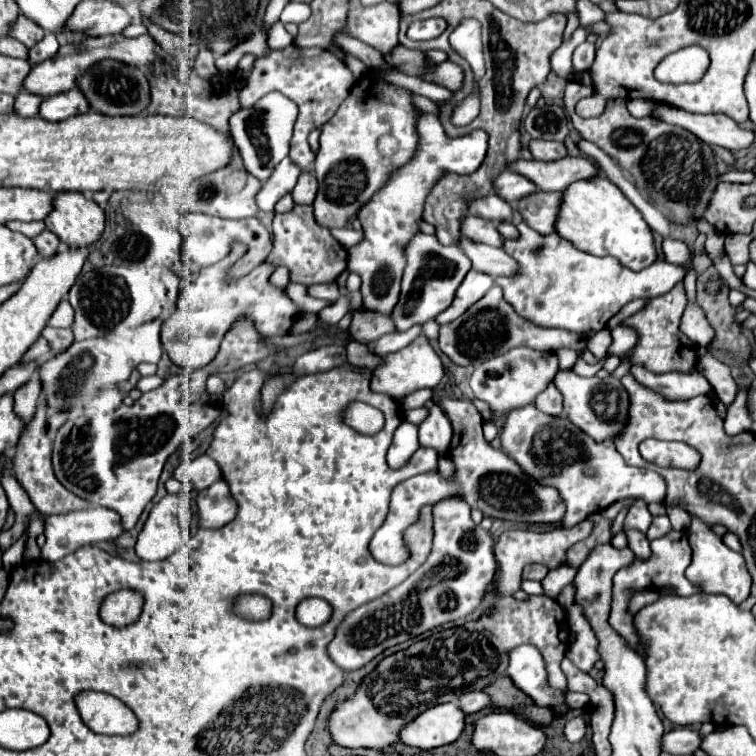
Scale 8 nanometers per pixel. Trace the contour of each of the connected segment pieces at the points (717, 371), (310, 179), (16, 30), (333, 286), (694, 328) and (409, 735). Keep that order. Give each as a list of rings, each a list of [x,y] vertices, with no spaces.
[[[704,355],[700,359],[700,369],[704,371],[704,377],[708,379],[708,383],[712,383],[714,395],[724,405],[730,405],[736,397],[736,383],[730,375],[730,367],[718,361],[714,355]]]
[[[302,173],[294,191],[292,191],[292,197],[294,197],[294,201],[302,199],[300,203],[308,203],[308,199],[310,199],[310,205],[312,205],[314,197],[316,197],[316,177],[312,173]]]
[[[20,15],[18,21],[16,21],[16,25],[12,27],[10,35],[12,35],[14,39],[22,41],[26,47],[34,47],[40,39],[44,39],[44,29],[38,27],[34,21],[26,19],[24,15]]]
[[[318,283],[318,285],[310,285],[308,287],[308,295],[312,297],[318,297],[318,299],[338,299],[342,293],[340,293],[340,287],[338,283]]]
[[[688,305],[686,313],[682,317],[680,329],[684,331],[686,337],[690,337],[696,345],[702,345],[702,347],[708,347],[716,337],[716,331],[708,323],[700,305]]]
[[[444,703],[422,711],[412,723],[400,729],[398,739],[410,747],[434,749],[454,743],[464,729],[464,713],[454,703]]]

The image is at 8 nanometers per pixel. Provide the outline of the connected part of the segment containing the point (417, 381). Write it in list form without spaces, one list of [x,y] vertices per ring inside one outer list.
[[[418,335],[408,347],[396,351],[394,355],[384,357],[384,363],[372,371],[370,387],[376,393],[384,393],[384,395],[392,395],[392,397],[404,397],[416,389],[422,389],[422,387],[434,389],[440,383],[442,375],[444,375],[444,367],[442,367],[438,353],[432,349],[432,345],[428,343],[428,339],[424,335]]]

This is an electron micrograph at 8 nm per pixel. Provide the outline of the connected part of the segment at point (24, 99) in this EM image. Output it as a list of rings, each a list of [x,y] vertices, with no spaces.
[[[20,93],[14,97],[14,113],[18,117],[36,117],[38,115],[38,105],[40,105],[40,97],[32,95],[32,93]]]

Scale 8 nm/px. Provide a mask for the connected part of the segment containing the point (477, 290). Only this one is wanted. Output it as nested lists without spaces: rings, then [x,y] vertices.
[[[474,269],[468,271],[468,275],[464,277],[464,283],[460,283],[460,287],[456,291],[456,299],[452,301],[452,305],[446,311],[442,311],[436,317],[436,323],[438,325],[446,325],[446,323],[458,319],[460,315],[464,315],[464,311],[470,305],[474,305],[478,299],[482,299],[492,285],[494,285],[494,279],[490,275],[478,273]]]

